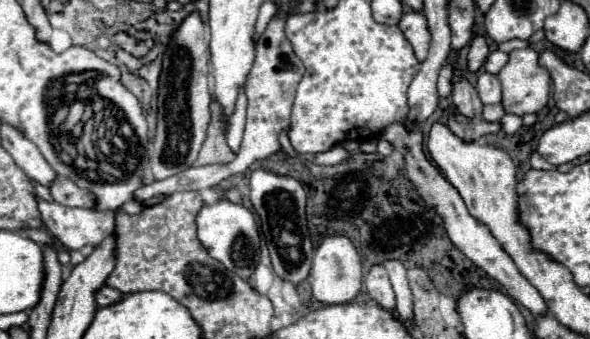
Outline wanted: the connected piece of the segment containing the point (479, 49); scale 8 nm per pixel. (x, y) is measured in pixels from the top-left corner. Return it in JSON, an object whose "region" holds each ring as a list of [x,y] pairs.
{"region":[[[482,35],[472,37],[472,41],[470,41],[470,51],[468,51],[468,71],[470,71],[470,73],[476,73],[476,71],[484,65],[488,53],[490,53],[490,51],[488,51],[486,39],[484,39]]]}

